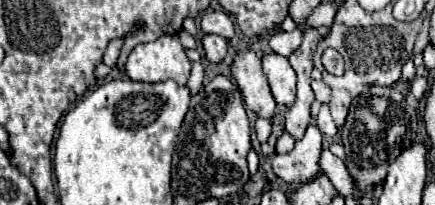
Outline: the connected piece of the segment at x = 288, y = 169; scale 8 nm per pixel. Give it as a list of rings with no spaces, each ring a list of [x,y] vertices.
[[[310,125],[306,129],[304,139],[296,143],[292,153],[272,157],[272,169],[286,183],[300,185],[312,181],[320,173],[318,167],[320,153],[322,153],[322,133],[316,125]]]

